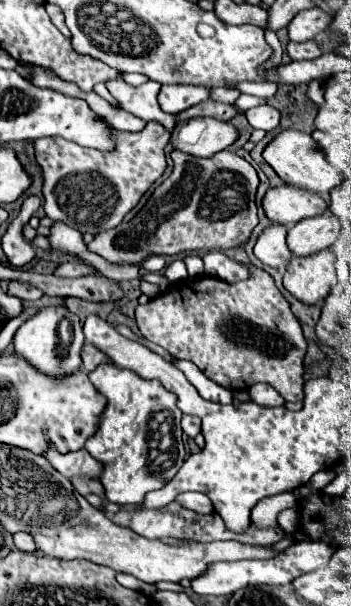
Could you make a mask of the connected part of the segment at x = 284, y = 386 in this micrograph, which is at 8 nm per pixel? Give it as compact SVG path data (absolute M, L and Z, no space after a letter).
M244 264L250 272L250 278L238 282L224 282L214 276L186 278L182 282L170 284L168 290L160 292L146 304L138 304L136 322L140 334L168 350L174 358L184 358L194 362L210 380L228 388L228 390L248 390L256 382L268 382L274 386L286 402L302 402L304 398L304 354L306 338L302 334L300 322L290 312L290 304L282 298L274 286L272 276L254 266Z

